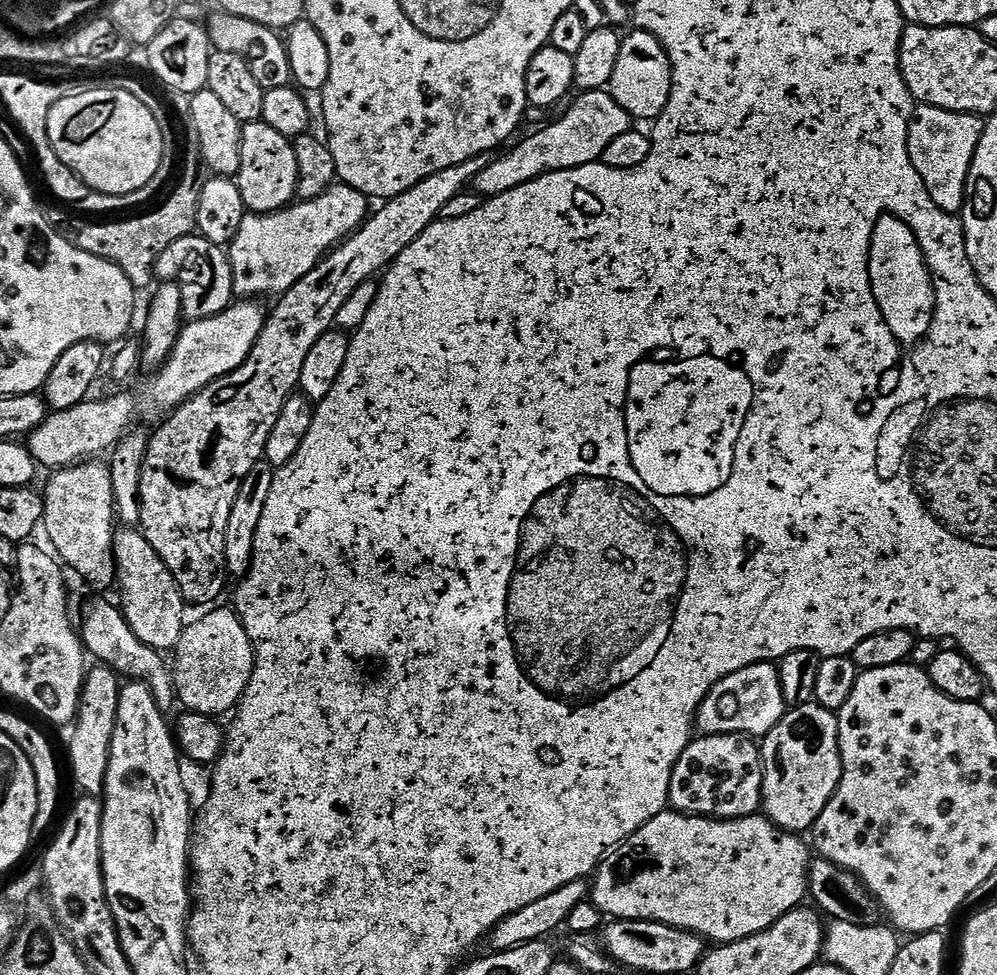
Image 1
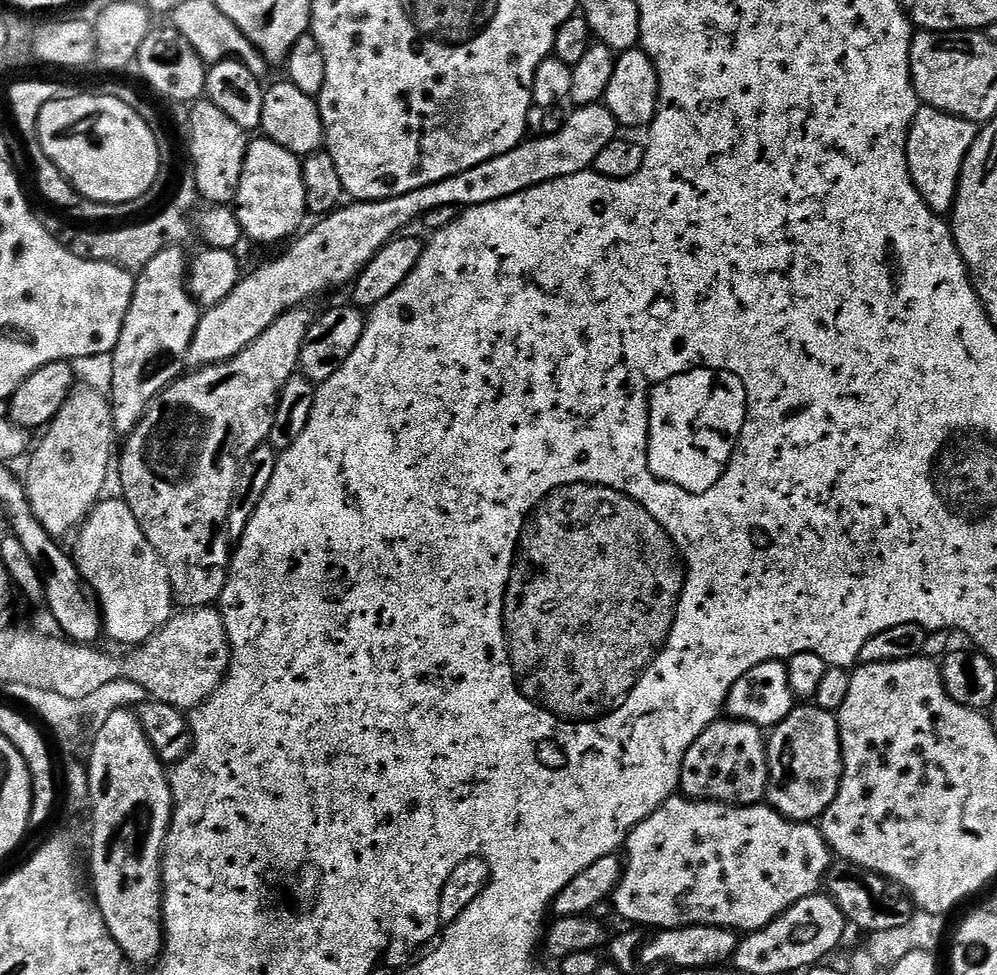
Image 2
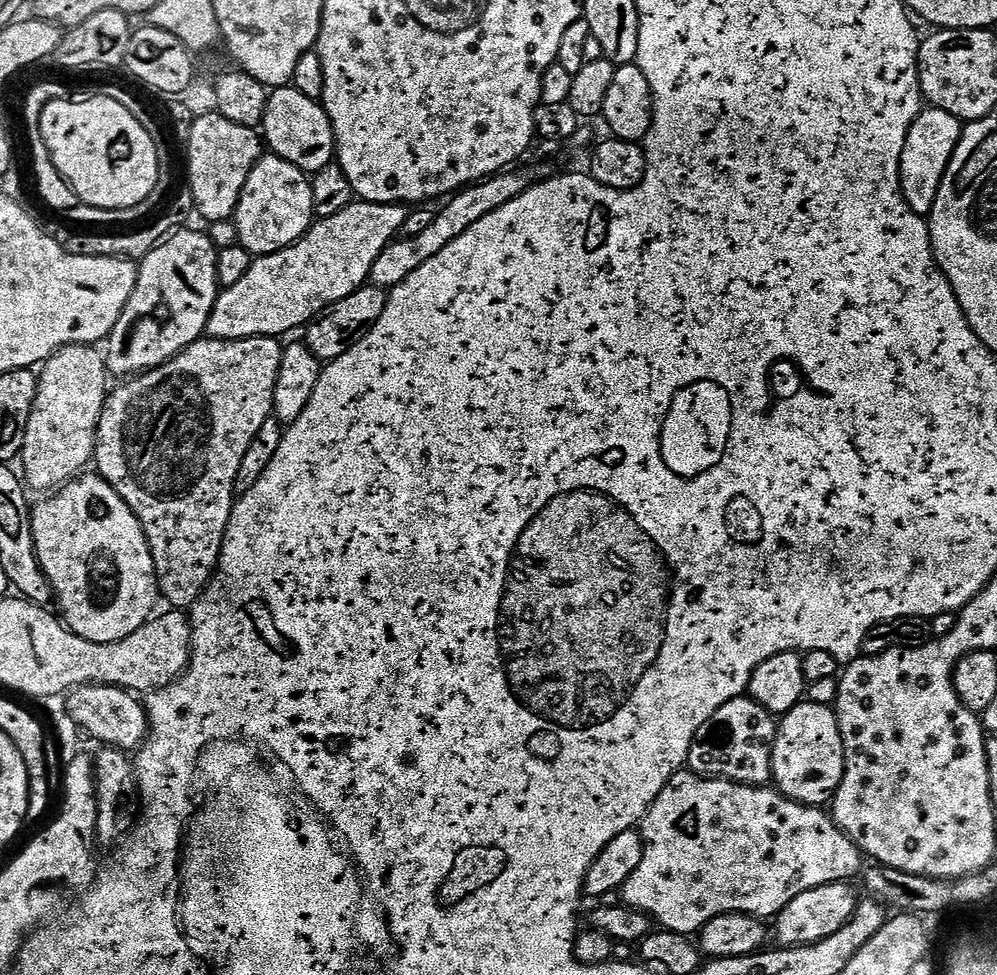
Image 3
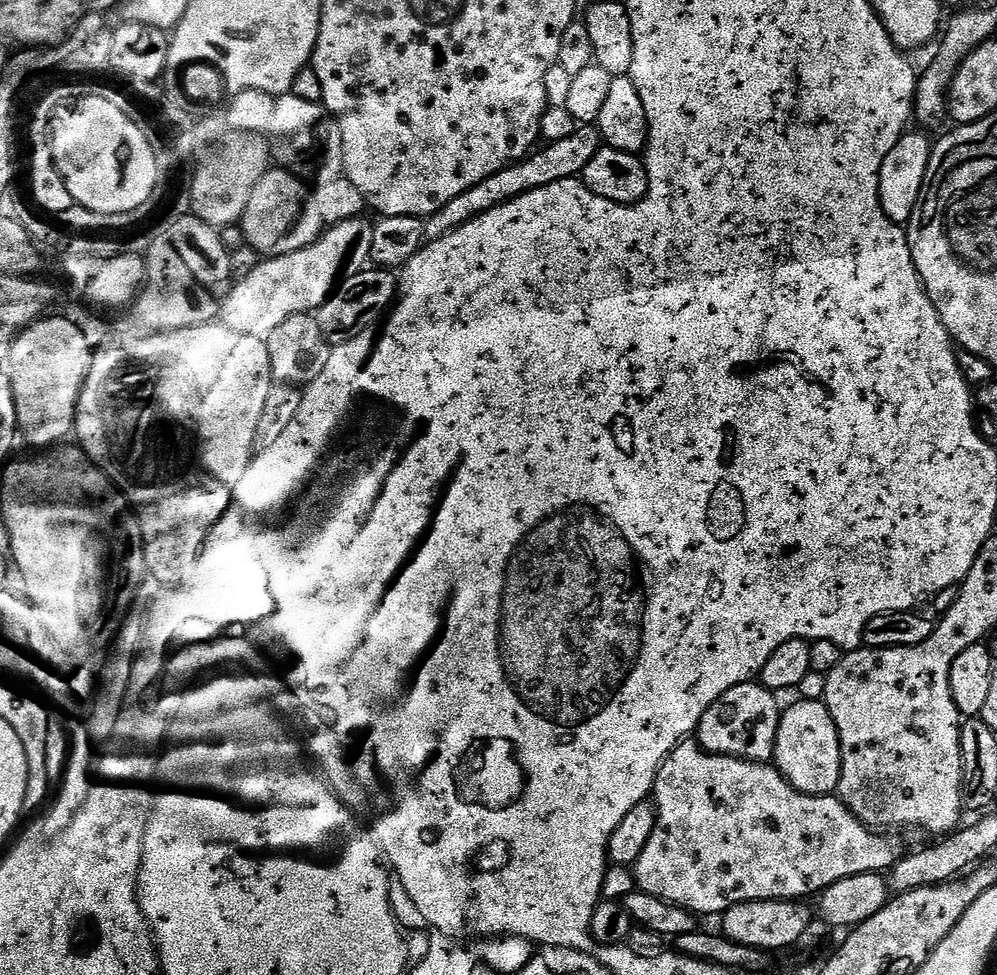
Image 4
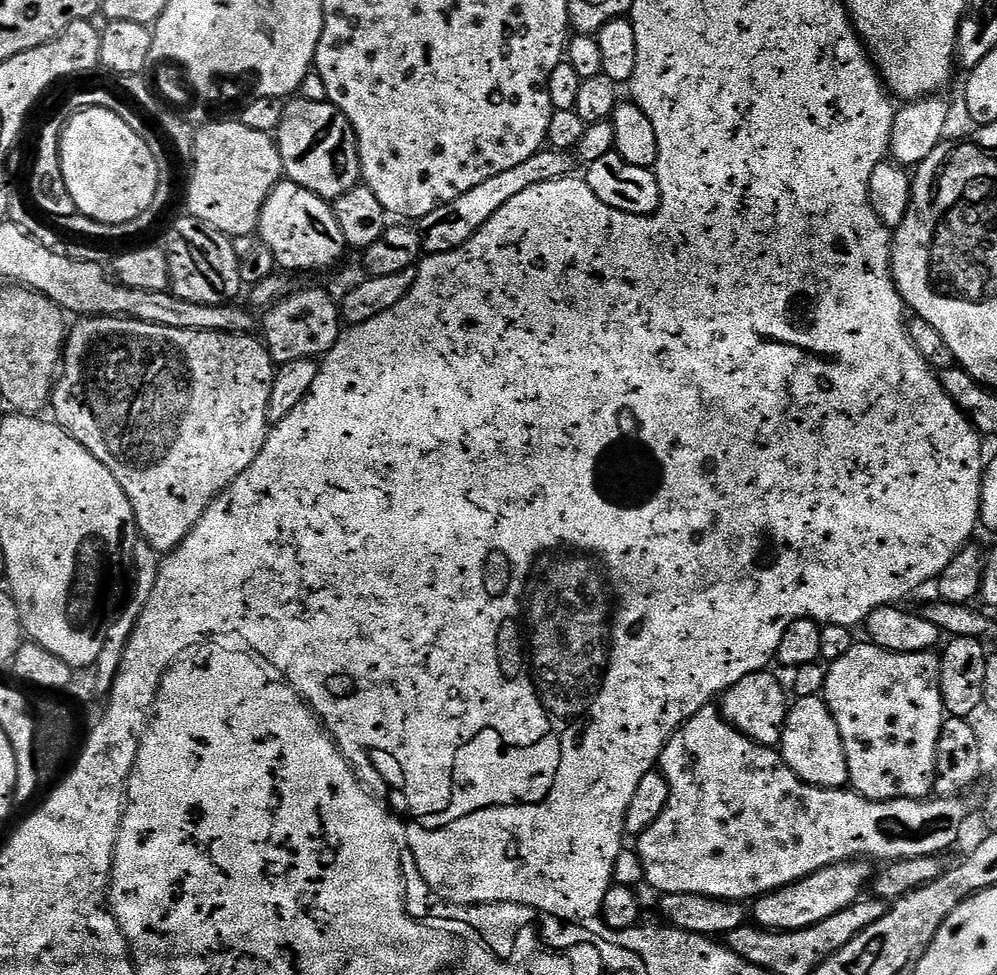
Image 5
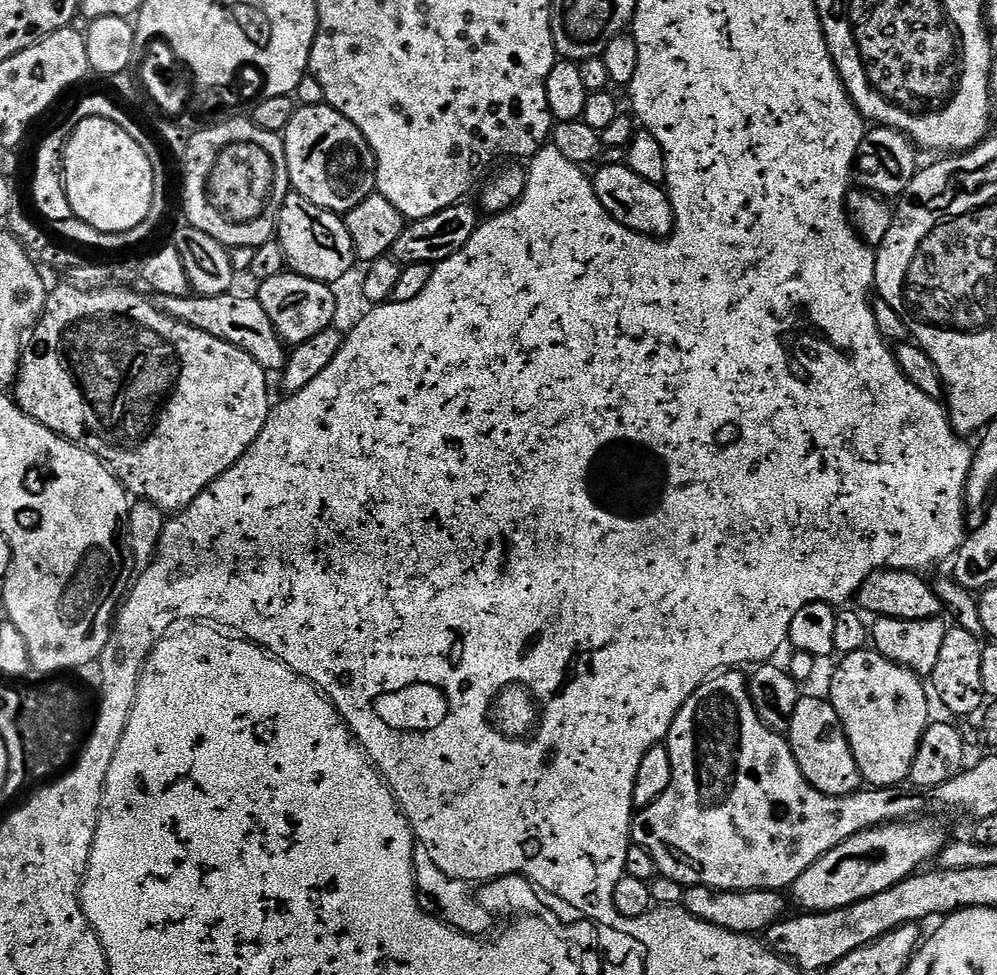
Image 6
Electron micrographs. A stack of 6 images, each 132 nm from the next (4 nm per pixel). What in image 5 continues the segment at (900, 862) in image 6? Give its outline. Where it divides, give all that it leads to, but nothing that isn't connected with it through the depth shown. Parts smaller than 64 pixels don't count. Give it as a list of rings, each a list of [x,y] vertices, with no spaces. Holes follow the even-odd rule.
[[[864,858],[831,864],[798,882],[788,884],[785,888],[759,897],[751,905],[753,906],[750,908],[751,919],[759,927],[771,929],[773,932],[800,931],[846,910],[855,900],[861,899],[865,895],[864,887],[867,884],[869,887],[873,876],[873,865]]]

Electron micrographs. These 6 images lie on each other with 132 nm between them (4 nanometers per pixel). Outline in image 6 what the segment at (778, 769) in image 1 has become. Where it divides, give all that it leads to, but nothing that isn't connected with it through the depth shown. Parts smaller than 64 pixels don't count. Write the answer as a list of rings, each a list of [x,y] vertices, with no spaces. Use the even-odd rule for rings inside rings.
[[[801,695],[798,706],[794,706],[794,718],[788,727],[786,739],[802,774],[819,792],[825,792],[828,796],[851,796],[852,793],[861,791],[862,777],[854,762],[854,754],[850,750],[844,727],[840,725],[840,719],[832,701],[823,695],[820,696]]]

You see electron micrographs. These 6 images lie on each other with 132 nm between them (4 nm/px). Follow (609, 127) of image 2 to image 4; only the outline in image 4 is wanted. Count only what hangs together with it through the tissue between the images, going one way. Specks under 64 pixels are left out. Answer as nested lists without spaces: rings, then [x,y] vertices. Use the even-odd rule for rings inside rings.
[[[371,219],[347,220],[341,224],[331,225],[321,232],[317,240],[302,250],[294,250],[285,256],[261,259],[259,261],[261,264],[257,268],[250,269],[233,288],[231,285],[227,289],[224,302],[220,305],[219,319],[223,327],[238,334],[266,338],[274,330],[278,330],[278,326],[282,326],[286,318],[315,313],[316,309],[322,307],[336,291],[338,285],[345,279],[346,273],[361,271],[371,261],[373,242],[374,224]]]

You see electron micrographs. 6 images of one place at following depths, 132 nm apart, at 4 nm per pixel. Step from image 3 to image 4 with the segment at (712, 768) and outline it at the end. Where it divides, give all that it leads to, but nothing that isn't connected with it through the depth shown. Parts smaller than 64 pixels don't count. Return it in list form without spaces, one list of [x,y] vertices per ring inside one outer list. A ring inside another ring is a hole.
[[[759,682],[739,684],[726,690],[726,694],[722,694],[722,698],[718,698],[718,702],[714,702],[706,714],[702,714],[698,729],[700,747],[713,756],[733,756],[759,764],[769,763],[776,754],[782,715],[782,704],[776,700],[779,700],[777,693]]]

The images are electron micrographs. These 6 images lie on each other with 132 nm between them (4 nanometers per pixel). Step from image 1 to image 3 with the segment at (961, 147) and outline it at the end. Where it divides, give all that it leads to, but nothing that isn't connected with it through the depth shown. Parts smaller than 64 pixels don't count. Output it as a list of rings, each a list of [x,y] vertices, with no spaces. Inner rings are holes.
[[[931,106],[921,110],[910,126],[910,134],[906,134],[906,146],[900,159],[900,189],[904,192],[908,205],[919,216],[931,216],[938,190],[942,186],[942,178],[964,129],[965,125],[954,114]]]

